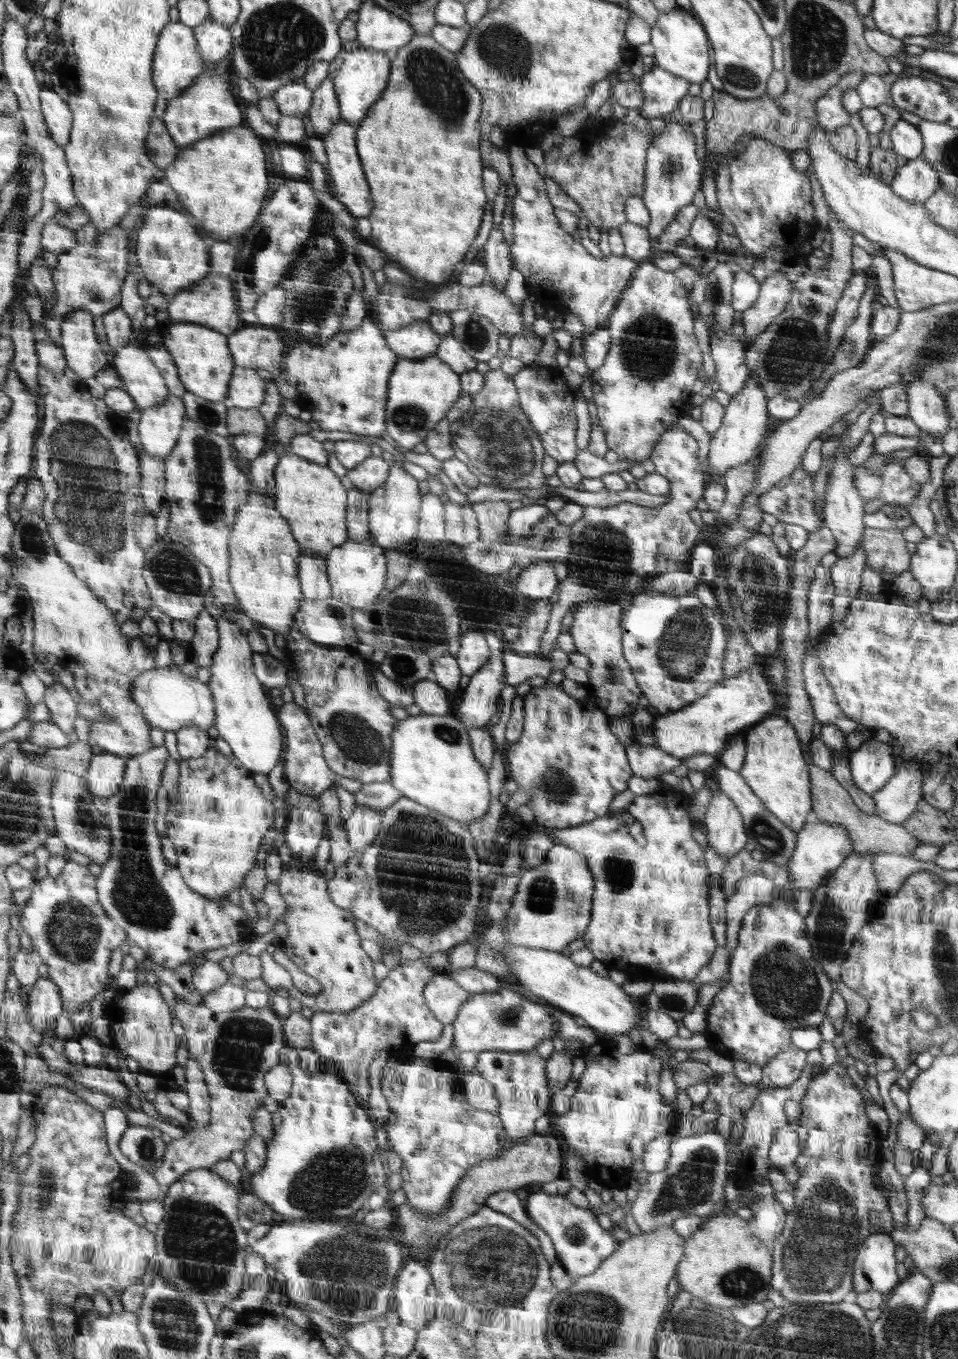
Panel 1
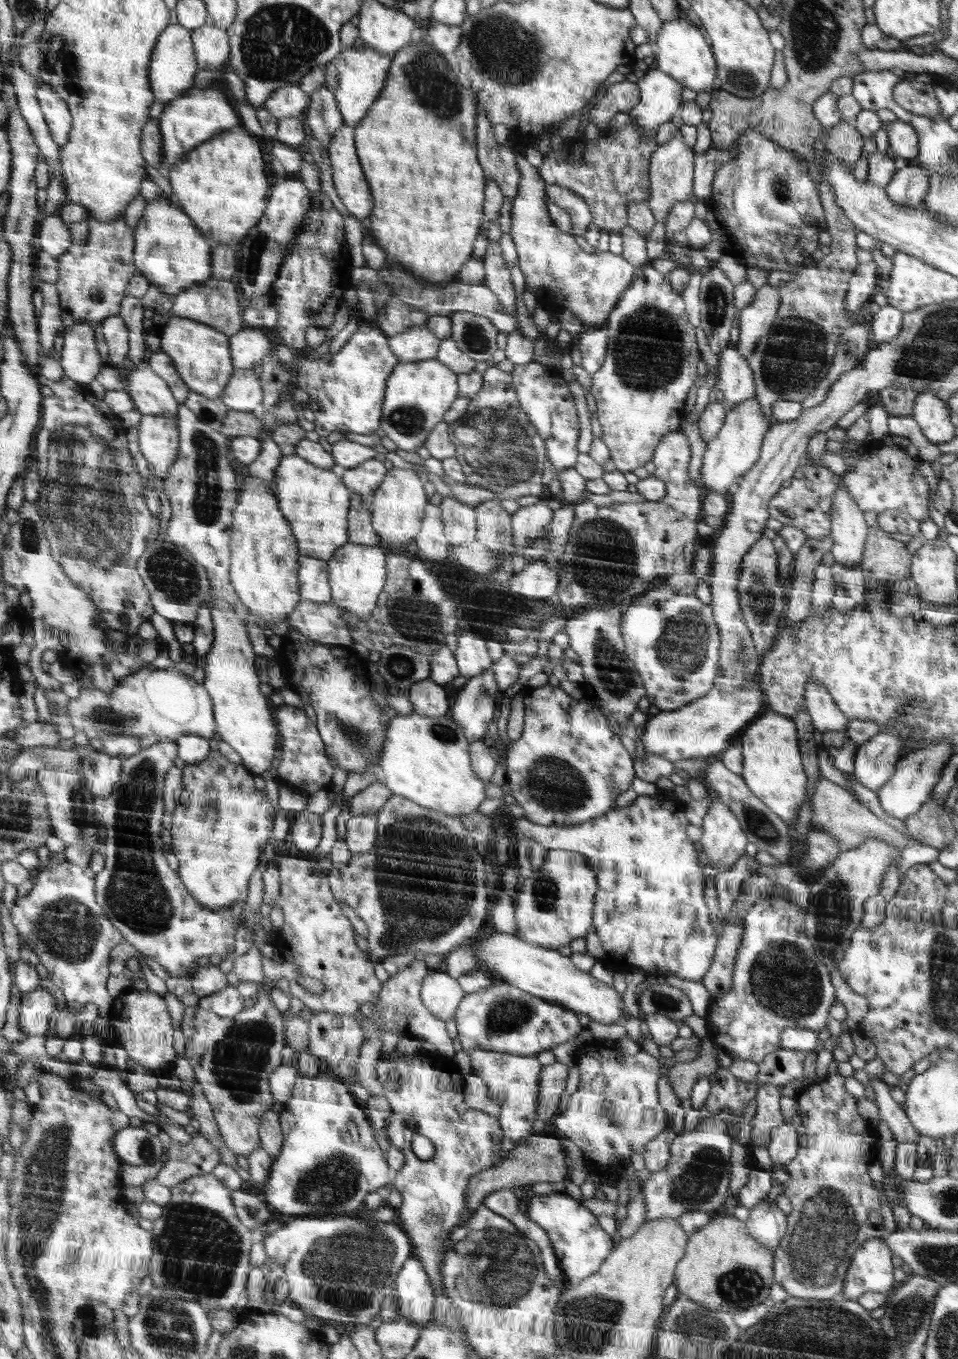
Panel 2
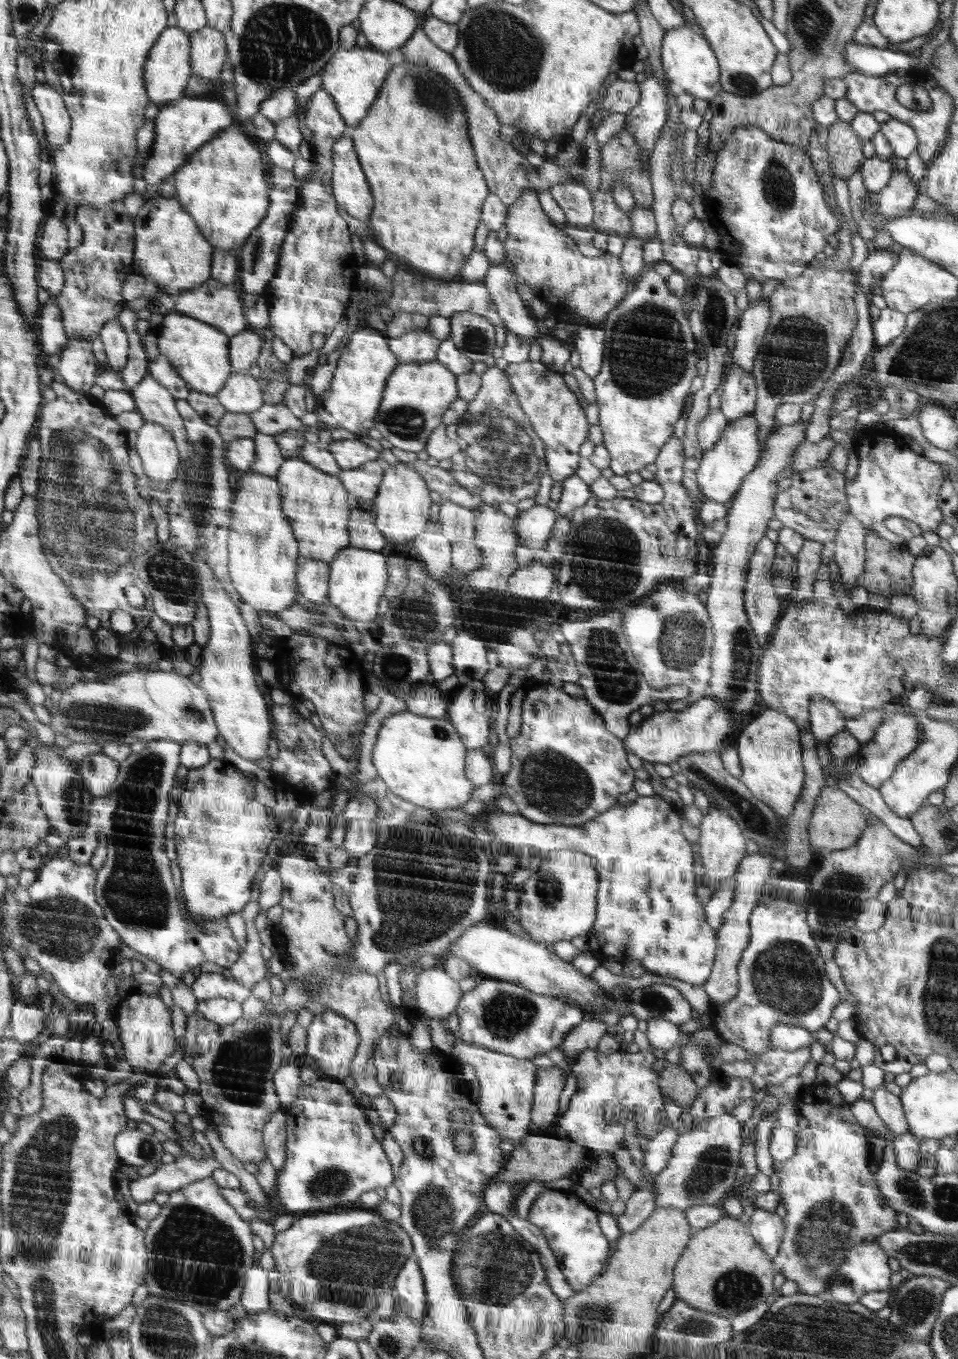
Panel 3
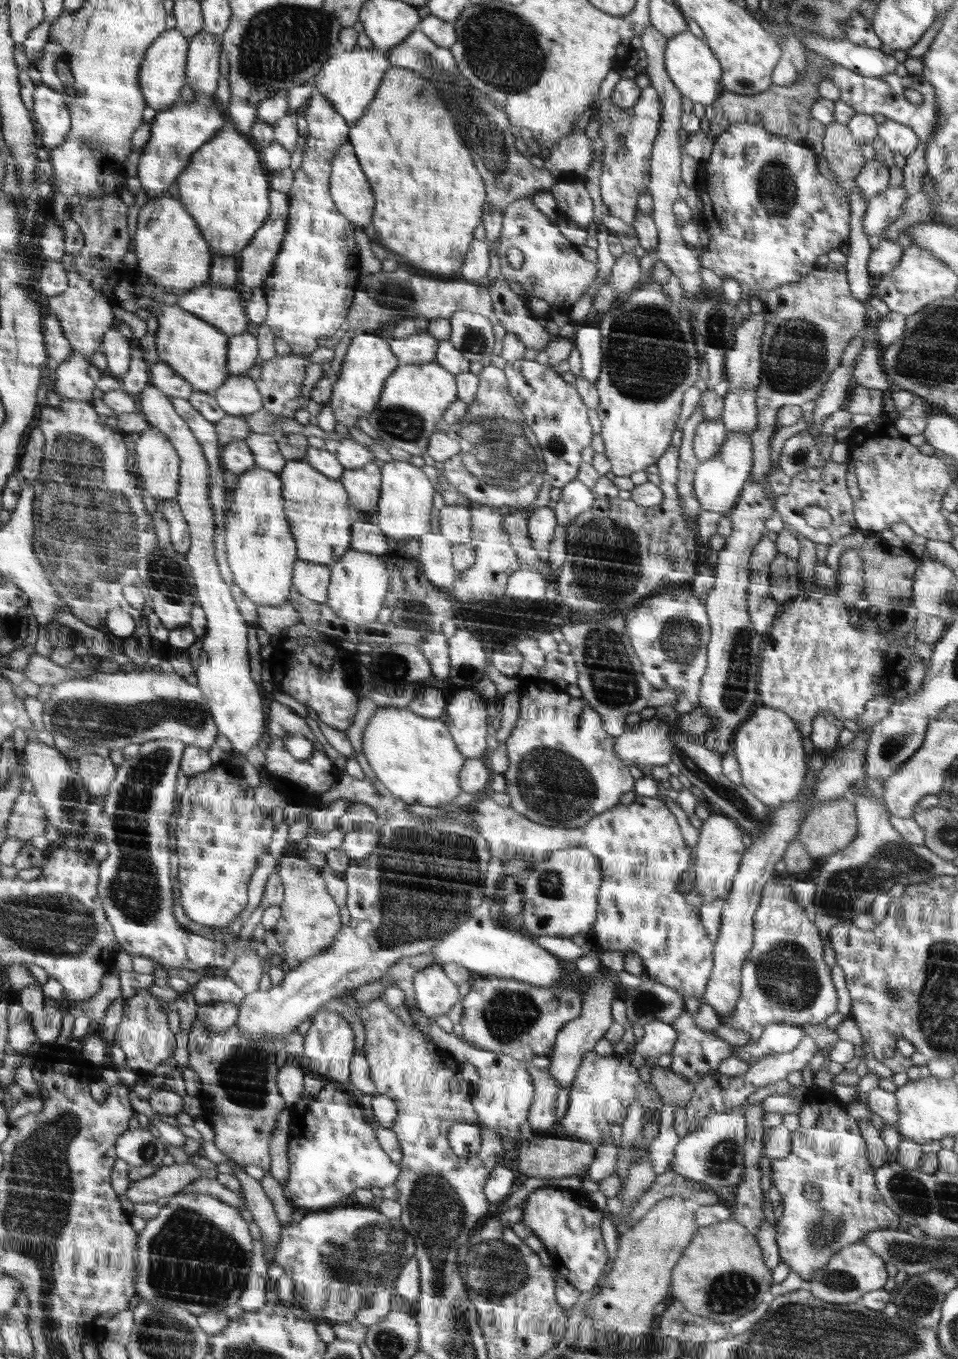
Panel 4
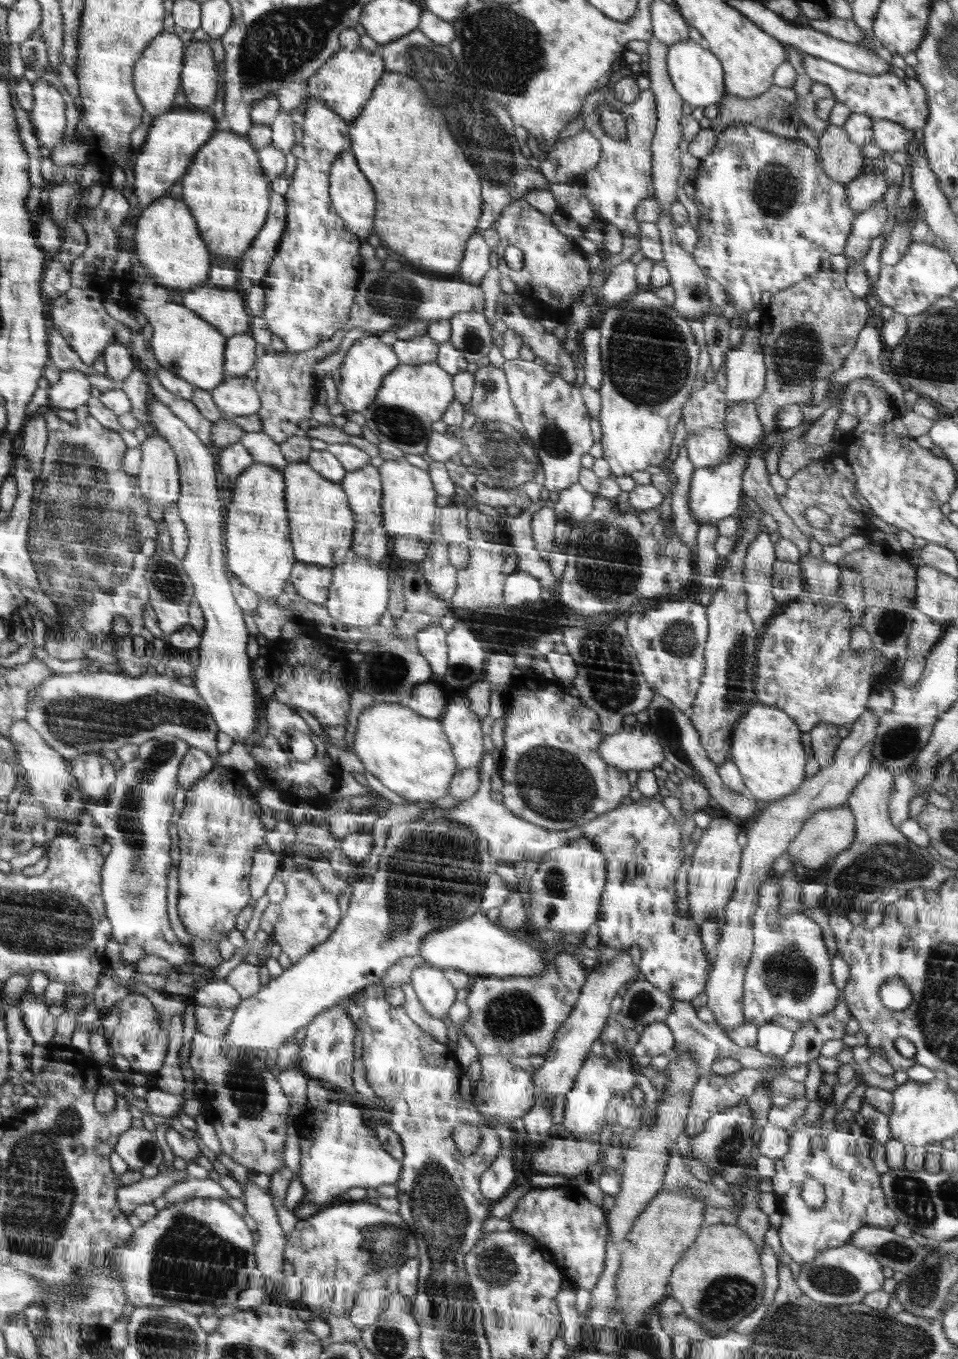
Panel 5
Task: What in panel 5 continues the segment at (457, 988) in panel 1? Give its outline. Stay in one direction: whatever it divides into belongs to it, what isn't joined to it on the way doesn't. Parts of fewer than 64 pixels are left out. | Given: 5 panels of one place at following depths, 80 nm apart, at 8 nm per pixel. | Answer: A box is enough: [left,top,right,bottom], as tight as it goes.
[411,964,458,1019]

